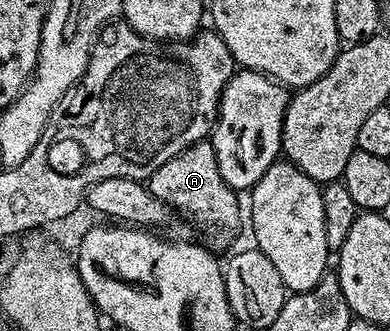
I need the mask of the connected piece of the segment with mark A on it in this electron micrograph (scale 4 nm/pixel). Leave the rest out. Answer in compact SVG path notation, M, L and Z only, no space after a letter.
M210 140L193 144L185 152L173 156L173 160L161 164L161 168L146 179L145 185L157 200L171 207L176 215L184 214L205 237L211 238L212 247L225 245L239 226L240 195L221 180Z

